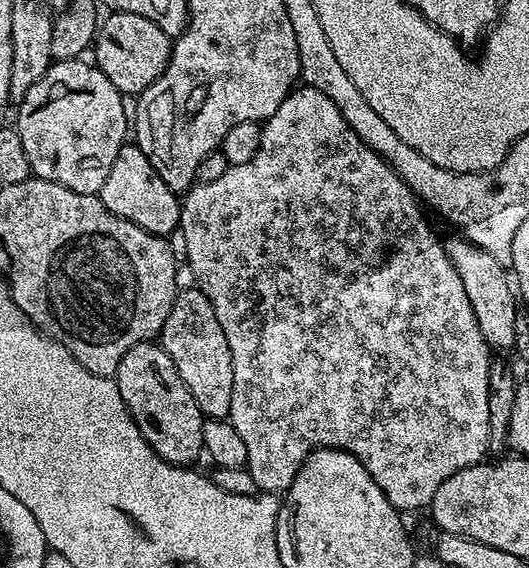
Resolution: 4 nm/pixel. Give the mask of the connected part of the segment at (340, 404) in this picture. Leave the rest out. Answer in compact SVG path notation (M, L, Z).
M308 84L298 85L290 90L289 95L283 100L283 104L279 104L279 108L275 108L272 116L265 119L261 126L259 152L255 152L255 156L251 156L251 160L245 164L230 166L227 172L223 172L223 176L219 176L219 180L211 180L211 184L197 182L190 186L184 195L181 202L179 235L181 234L182 240L185 241L185 254L189 257L189 266L193 269L194 280L197 281L194 282L196 289L202 290L207 296L207 300L211 300L211 308L215 308L215 320L219 320L220 326L223 327L223 336L227 336L227 344L231 348L233 383L231 384L231 412L227 421L233 425L235 432L239 432L243 444L247 444L245 466L251 472L258 491L280 495L288 490L289 485L295 480L303 460L313 450L322 448L346 450L351 452L351 456L355 456L355 460L359 460L359 464L363 464L363 468L367 468L367 472L371 472L371 480L375 480L375 484L379 484L379 488L383 488L383 496L387 496L387 500L391 500L394 508L399 512L406 512L405 510L417 510L420 506L428 507L433 501L435 492L439 492L439 484L443 484L443 480L447 480L447 476L455 476L455 472L473 466L486 457L489 448L487 376L489 375L491 351L489 345L483 340L483 332L479 332L479 324L475 324L475 312L471 312L471 300L467 300L467 291L463 288L463 280L459 280L459 272L455 272L455 264L451 264L451 260L447 256L442 235L437 235L429 227L428 217L430 218L430 215L427 213L426 207L422 205L411 187L389 167L389 163L380 154L367 148L367 144L363 144L363 140L359 140L359 136L355 136L355 132L349 127L347 120L343 120L343 112L339 112L339 108L335 108L335 104L331 104L331 99L328 96L323 96L323 92L319 92L319 88Z

